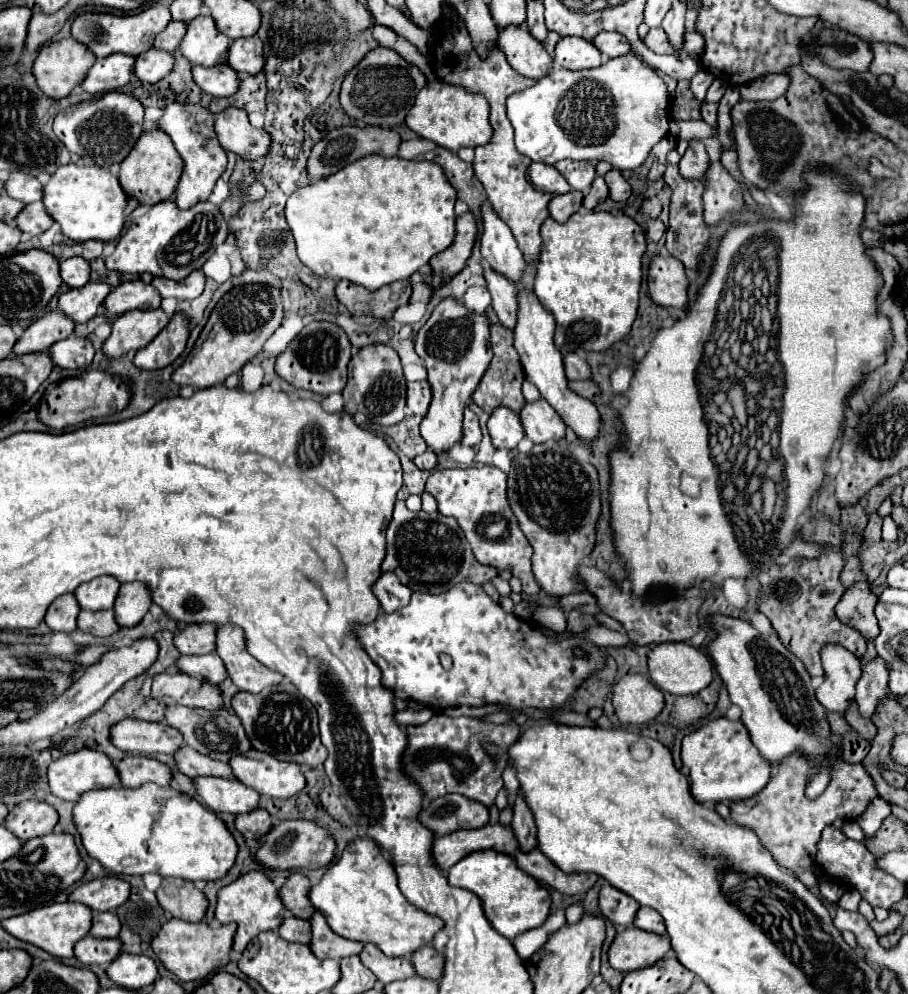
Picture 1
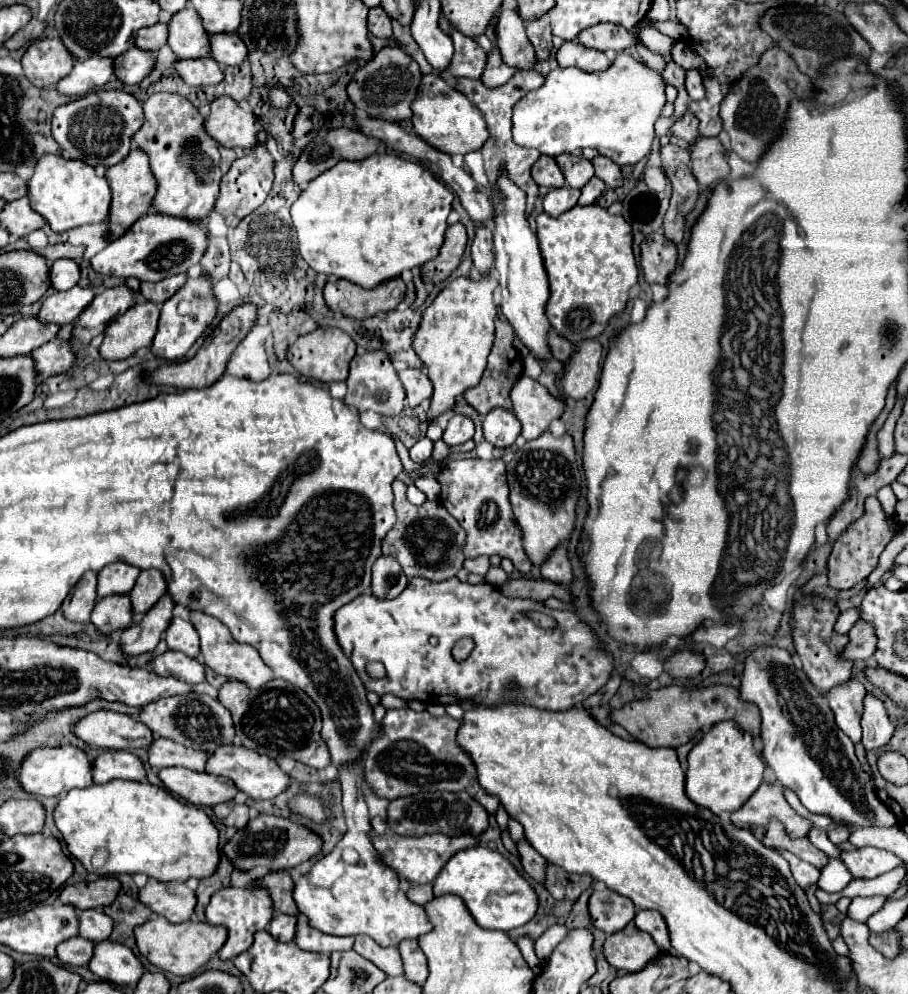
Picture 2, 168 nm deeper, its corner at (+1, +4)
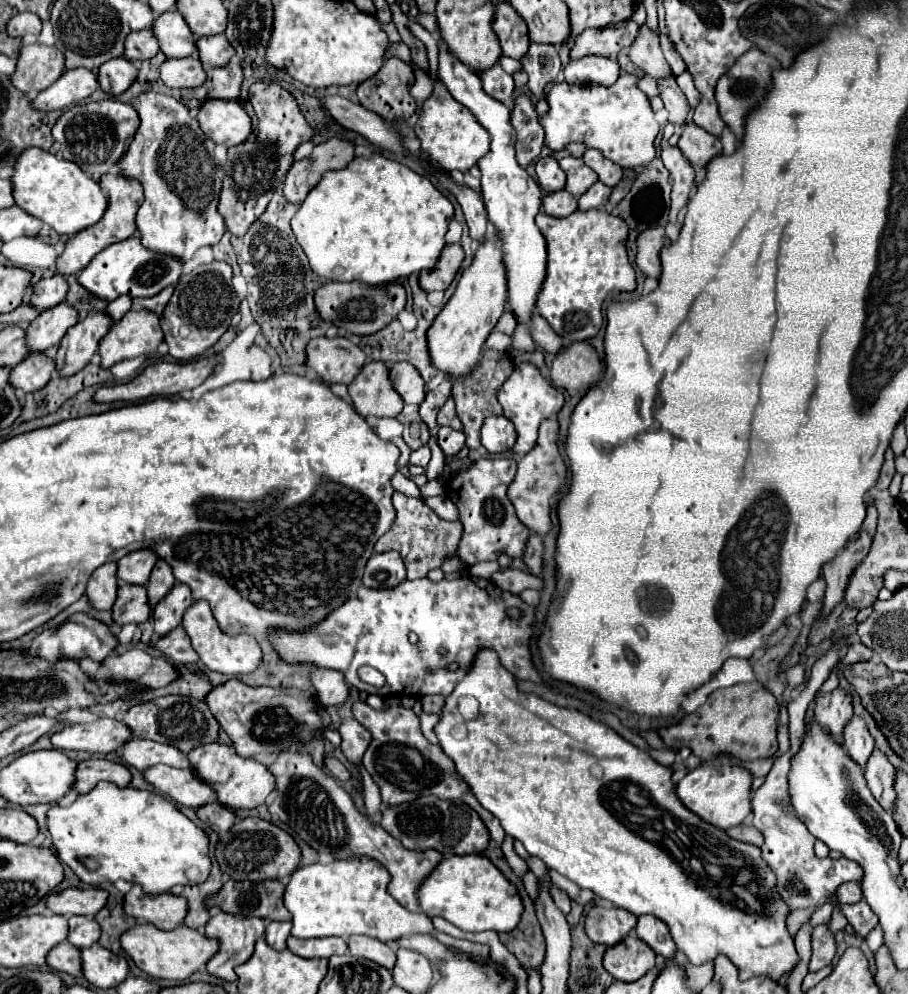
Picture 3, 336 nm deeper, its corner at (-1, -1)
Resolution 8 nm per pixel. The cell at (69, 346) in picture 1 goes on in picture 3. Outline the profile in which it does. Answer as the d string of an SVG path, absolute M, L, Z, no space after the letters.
M35 351L17 367L13 367L11 383L17 389L23 389L25 393L37 391L39 387L45 387L45 383L49 383L53 371L55 371L55 359L47 357L41 351Z

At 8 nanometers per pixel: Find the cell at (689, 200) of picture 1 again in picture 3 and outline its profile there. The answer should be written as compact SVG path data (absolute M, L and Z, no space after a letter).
M667 141L661 143L661 159L665 163L665 169L671 173L673 179L673 193L671 193L671 213L669 219L677 221L677 213L685 207L689 201L691 189L695 185L695 171L689 165L689 161L681 155L677 147L671 147Z

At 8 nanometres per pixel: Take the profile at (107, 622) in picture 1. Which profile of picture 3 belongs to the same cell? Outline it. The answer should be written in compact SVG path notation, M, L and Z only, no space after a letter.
M121 585L111 609L111 617L117 625L145 623L151 615L147 605L147 589L143 585Z

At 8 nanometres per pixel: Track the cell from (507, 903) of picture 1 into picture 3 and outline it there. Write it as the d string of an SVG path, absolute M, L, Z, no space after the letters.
M449 855L419 889L419 905L429 917L441 915L463 931L513 931L523 915L517 887L485 855Z

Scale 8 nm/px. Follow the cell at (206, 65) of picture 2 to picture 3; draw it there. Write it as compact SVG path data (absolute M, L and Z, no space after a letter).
M191 55L185 59L167 59L161 65L161 79L167 87L177 89L195 89L205 83L205 69L201 67L199 55Z

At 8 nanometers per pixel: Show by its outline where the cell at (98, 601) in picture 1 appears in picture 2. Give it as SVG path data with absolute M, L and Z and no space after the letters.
M113 562L107 564L101 572L99 572L99 586L97 586L97 594L99 598L103 596L111 596L111 594L129 594L131 588L137 582L141 570L137 570L135 566L129 566L125 562Z

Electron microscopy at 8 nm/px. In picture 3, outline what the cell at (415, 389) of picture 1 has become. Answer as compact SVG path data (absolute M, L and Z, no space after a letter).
M395 363L391 367L391 383L405 403L419 405L421 401L425 401L425 381L413 365Z

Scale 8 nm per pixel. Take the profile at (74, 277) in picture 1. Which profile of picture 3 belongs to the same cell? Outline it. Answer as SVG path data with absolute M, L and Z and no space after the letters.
M51 275L51 277L47 277L47 279L41 279L41 281L33 287L31 303L33 303L39 311L45 311L45 309L51 309L51 307L55 307L57 303L65 301L67 291L69 291L67 279L65 279L63 275Z

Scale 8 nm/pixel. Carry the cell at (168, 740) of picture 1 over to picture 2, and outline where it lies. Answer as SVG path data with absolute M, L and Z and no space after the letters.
M111 710L87 714L73 726L71 732L89 746L109 750L147 748L153 740L151 730L147 730L147 726L143 726L139 720Z

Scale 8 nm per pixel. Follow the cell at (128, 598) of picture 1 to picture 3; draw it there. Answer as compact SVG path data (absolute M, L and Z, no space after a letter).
M157 561L151 571L151 577L147 581L149 607L153 609L173 587L175 587L175 577L173 577L171 567L165 561Z

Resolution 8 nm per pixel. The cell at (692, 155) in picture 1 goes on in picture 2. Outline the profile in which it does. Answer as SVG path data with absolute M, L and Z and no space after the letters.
M687 110L687 112L671 126L671 132L673 132L677 138L681 138L681 140L685 140L687 144L691 144L695 138L699 138L697 126L699 126L699 120Z

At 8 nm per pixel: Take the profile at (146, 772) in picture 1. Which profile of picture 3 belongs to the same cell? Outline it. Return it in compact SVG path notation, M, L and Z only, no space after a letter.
M87 759L77 765L75 775L75 791L89 793L99 781L113 781L119 787L131 785L131 773L125 765L109 761L109 759Z

